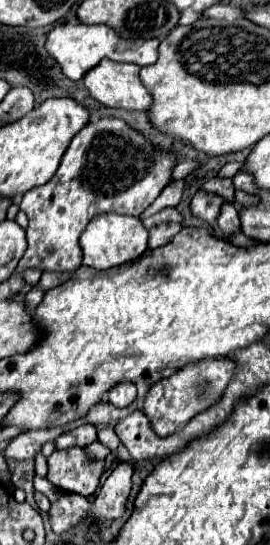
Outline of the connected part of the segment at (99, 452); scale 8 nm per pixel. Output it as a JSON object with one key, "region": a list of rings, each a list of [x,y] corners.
{"region":[[[99,440],[87,446],[86,451],[90,458],[94,461],[104,460],[106,456],[111,452],[107,447],[102,445]]]}

